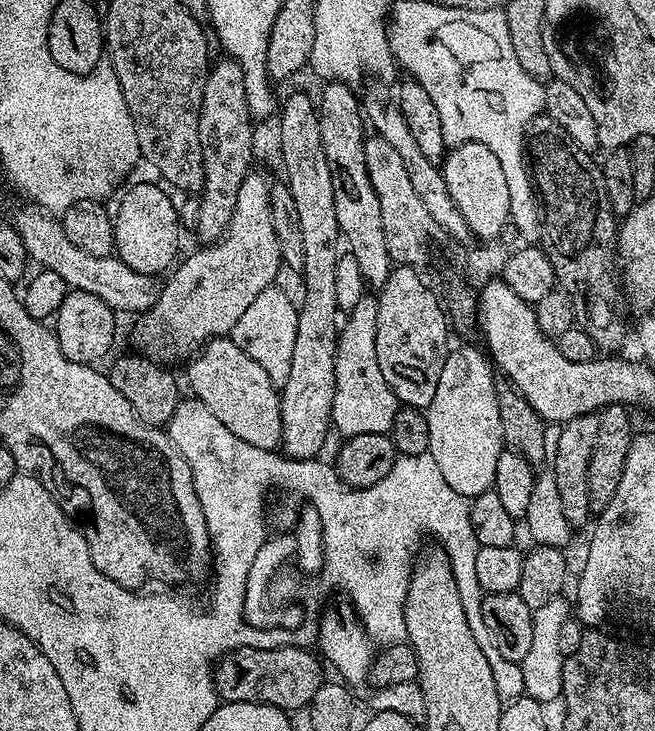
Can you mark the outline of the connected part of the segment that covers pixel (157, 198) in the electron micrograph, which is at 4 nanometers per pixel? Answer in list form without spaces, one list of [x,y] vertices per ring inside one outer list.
[[[130,178],[109,205],[111,246],[109,253],[127,273],[159,275],[171,258],[178,238],[178,220],[165,190],[152,180]]]

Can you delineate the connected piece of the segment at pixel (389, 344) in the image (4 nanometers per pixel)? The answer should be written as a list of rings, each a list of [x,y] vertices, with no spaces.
[[[392,262],[380,276],[380,285],[376,288],[374,303],[376,309],[372,321],[377,332],[378,365],[382,368],[386,382],[396,394],[417,402],[426,402],[430,394],[434,394],[434,386],[442,374],[442,366],[450,355],[450,341],[447,322],[443,310],[436,301],[433,289],[428,287],[428,281],[422,275],[421,269],[416,269],[409,262]]]

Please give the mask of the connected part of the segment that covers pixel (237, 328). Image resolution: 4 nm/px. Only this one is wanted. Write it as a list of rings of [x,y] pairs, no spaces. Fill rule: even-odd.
[[[273,286],[260,289],[257,296],[252,297],[250,306],[238,314],[238,322],[234,322],[233,329],[227,337],[227,343],[232,344],[235,350],[246,354],[255,366],[269,381],[279,381],[284,375],[288,359],[290,358],[290,344],[294,342],[294,318],[296,313],[293,305]]]

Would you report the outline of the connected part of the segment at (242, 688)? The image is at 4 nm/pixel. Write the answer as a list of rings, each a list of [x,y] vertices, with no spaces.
[[[284,647],[234,648],[225,652],[214,665],[217,697],[224,702],[237,700],[273,704],[285,710],[307,709],[314,694],[318,694],[321,684],[326,680],[320,669],[321,657],[315,651],[307,652],[304,648]]]

